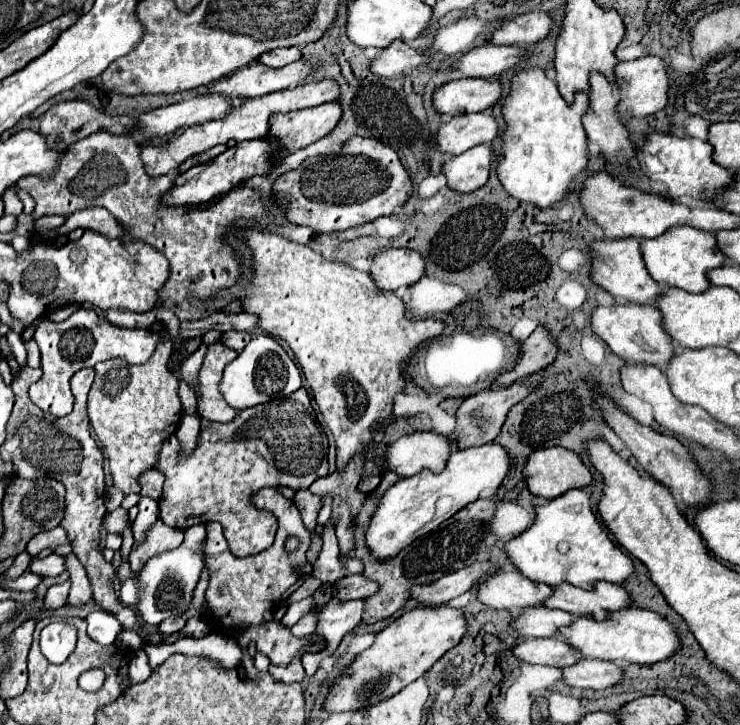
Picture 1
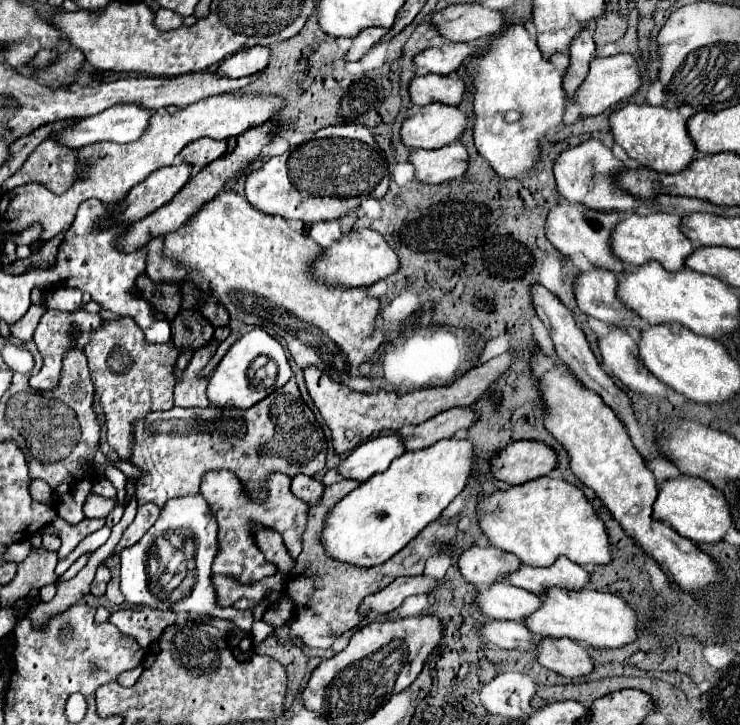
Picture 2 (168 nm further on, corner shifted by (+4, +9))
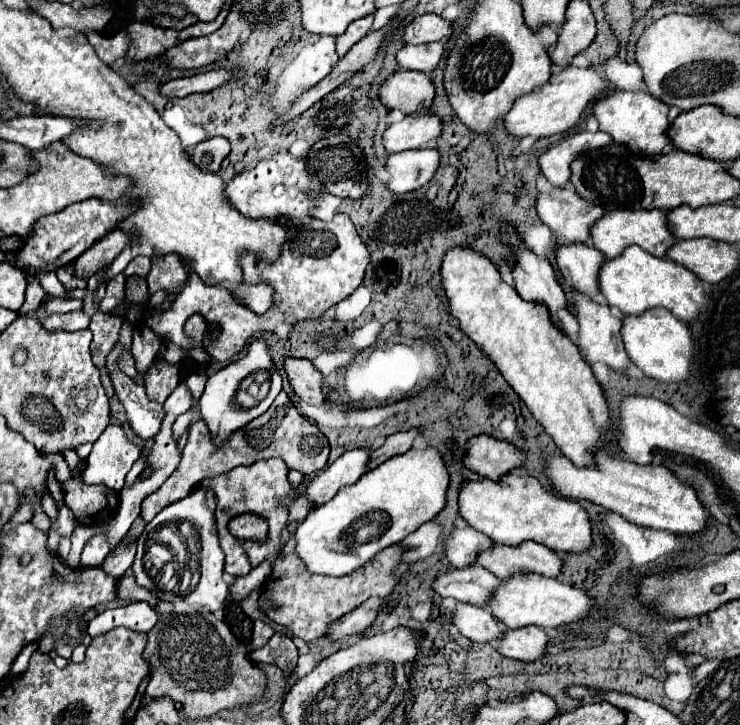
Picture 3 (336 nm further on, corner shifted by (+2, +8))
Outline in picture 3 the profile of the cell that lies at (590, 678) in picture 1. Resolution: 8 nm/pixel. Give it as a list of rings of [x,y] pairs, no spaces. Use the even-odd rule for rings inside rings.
[[[540,627],[530,629],[514,629],[506,631],[506,637],[500,641],[500,651],[518,661],[540,661],[548,655],[550,637]]]

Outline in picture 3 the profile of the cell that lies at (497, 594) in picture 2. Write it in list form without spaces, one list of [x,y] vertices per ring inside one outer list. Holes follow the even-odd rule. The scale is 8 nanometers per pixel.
[[[482,565],[466,569],[450,569],[434,581],[434,591],[440,597],[452,597],[460,603],[490,607],[490,595],[500,587],[500,579]]]

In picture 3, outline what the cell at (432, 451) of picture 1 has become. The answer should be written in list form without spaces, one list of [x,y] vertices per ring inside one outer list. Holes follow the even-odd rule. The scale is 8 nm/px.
[[[352,449],[338,457],[330,467],[318,473],[308,485],[306,493],[312,505],[322,505],[330,501],[338,489],[356,485],[364,473],[368,473],[370,465],[370,449]]]

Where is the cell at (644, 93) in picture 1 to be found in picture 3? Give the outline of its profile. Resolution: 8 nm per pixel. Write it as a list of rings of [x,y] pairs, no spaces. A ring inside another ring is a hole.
[[[566,67],[558,75],[552,75],[552,79],[542,85],[542,89],[536,89],[534,93],[520,97],[512,109],[510,115],[506,115],[506,131],[514,137],[548,137],[554,133],[564,133],[570,127],[574,127],[588,105],[598,101],[600,97],[608,95],[608,81],[600,77],[600,73],[594,67]]]

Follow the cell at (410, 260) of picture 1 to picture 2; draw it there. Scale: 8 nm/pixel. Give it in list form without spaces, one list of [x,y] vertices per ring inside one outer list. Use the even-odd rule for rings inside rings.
[[[350,230],[340,240],[334,240],[328,248],[324,248],[322,256],[318,256],[312,264],[314,264],[314,278],[324,282],[326,286],[362,288],[396,272],[398,258],[396,258],[396,252],[386,244],[384,236],[380,236],[378,232]]]

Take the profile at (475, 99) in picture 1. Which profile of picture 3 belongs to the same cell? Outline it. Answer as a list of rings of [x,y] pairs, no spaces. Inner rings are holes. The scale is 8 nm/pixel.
[[[396,71],[380,89],[380,101],[388,109],[400,109],[404,115],[430,109],[434,103],[434,83],[420,71]]]

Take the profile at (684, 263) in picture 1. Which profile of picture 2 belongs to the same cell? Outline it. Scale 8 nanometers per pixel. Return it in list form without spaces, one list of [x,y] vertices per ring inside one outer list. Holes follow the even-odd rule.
[[[650,212],[650,214],[632,214],[616,224],[616,232],[612,232],[612,252],[624,260],[628,266],[640,266],[648,260],[658,260],[666,270],[678,272],[684,268],[684,258],[694,250],[694,244],[680,232],[680,216],[666,212]]]

